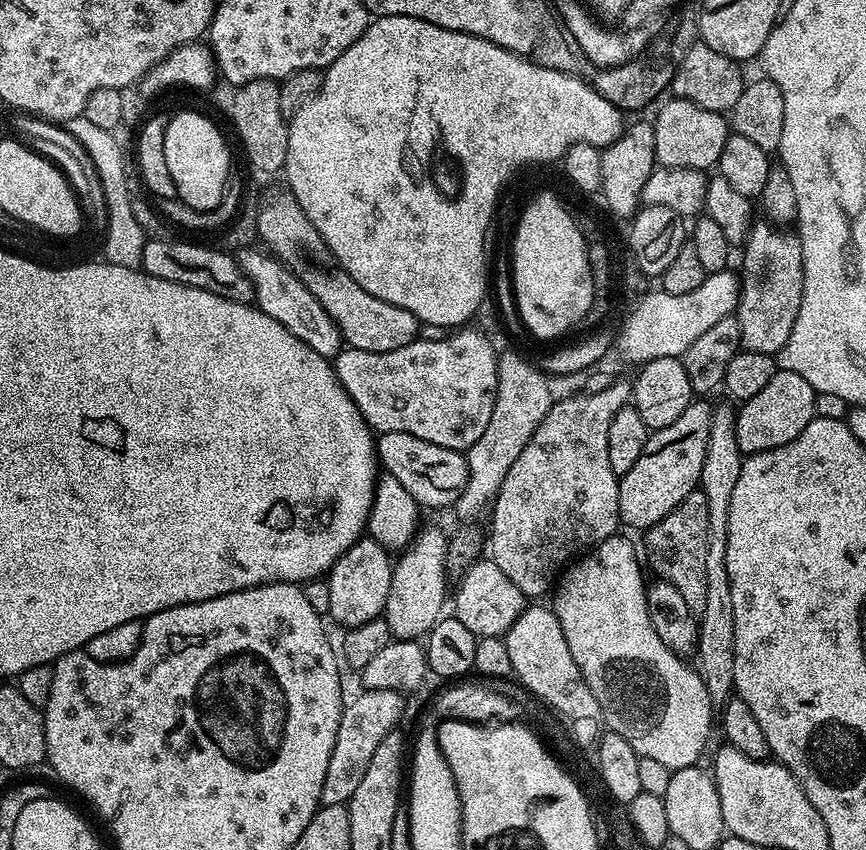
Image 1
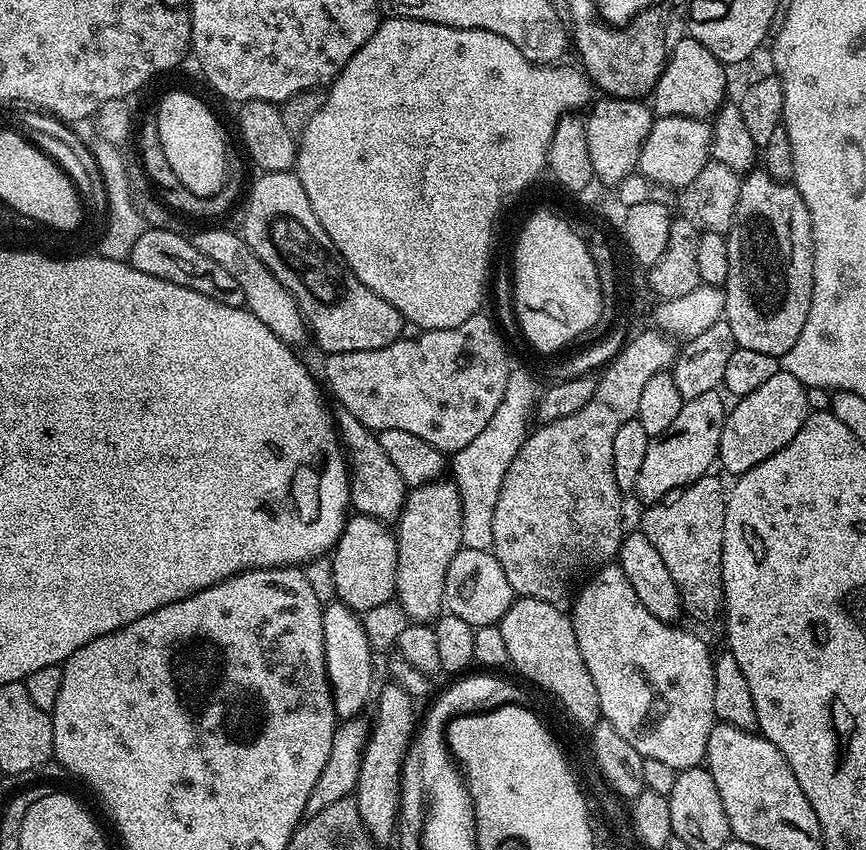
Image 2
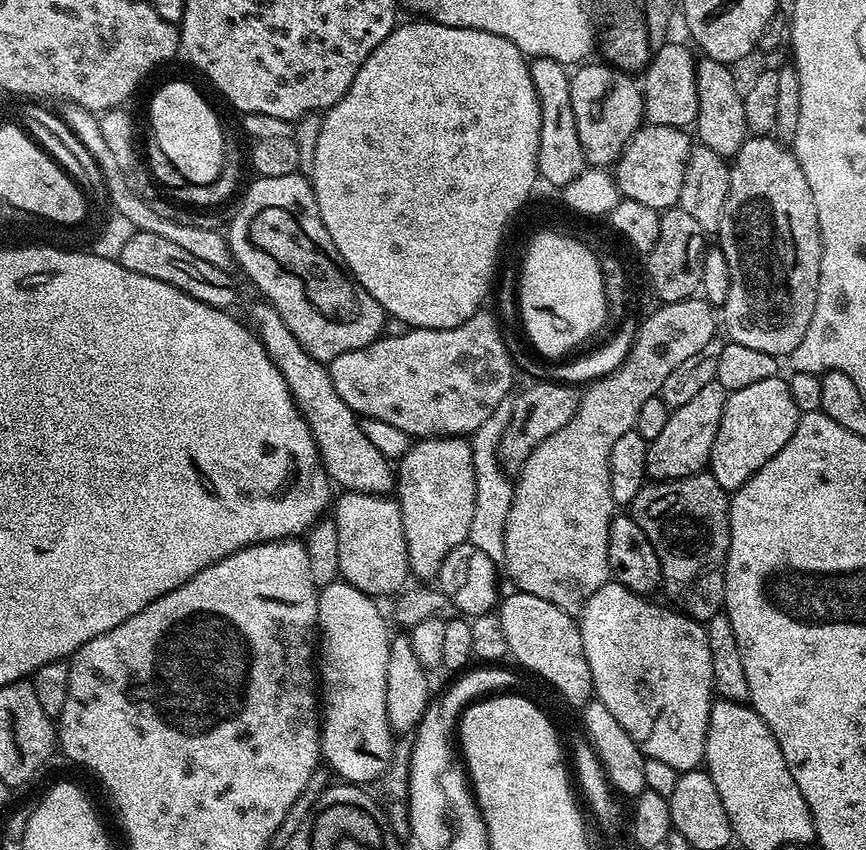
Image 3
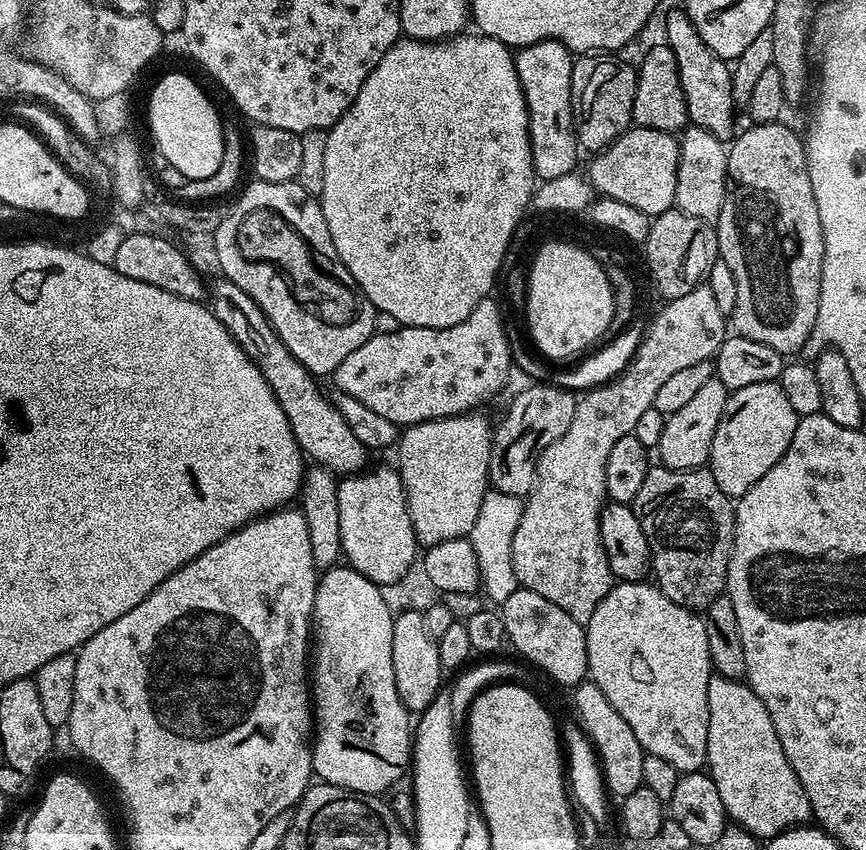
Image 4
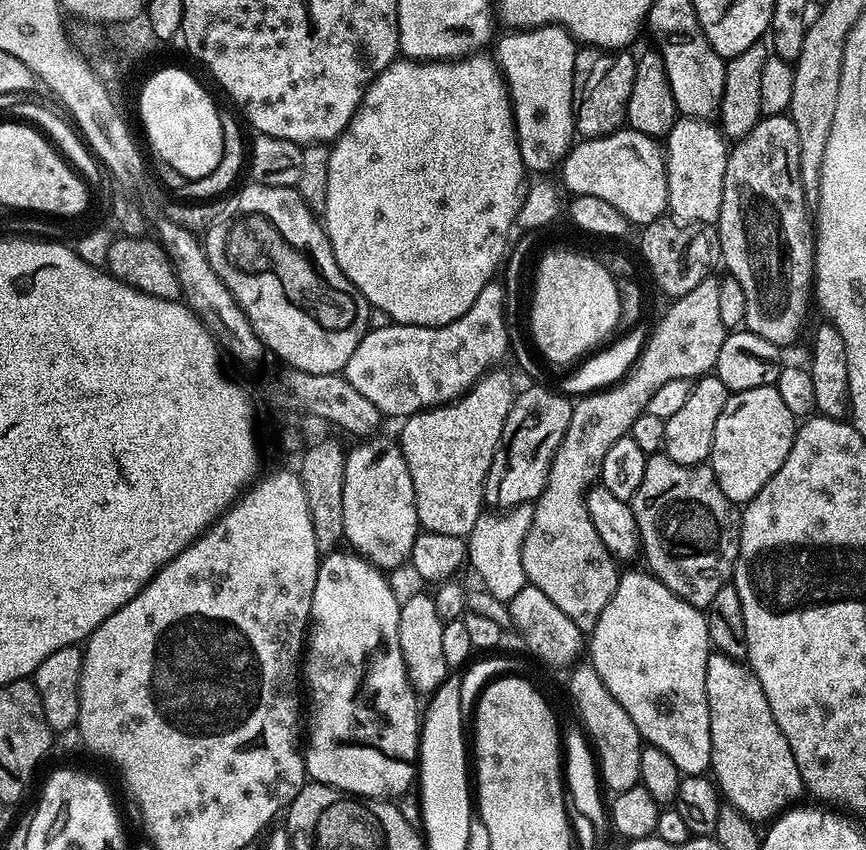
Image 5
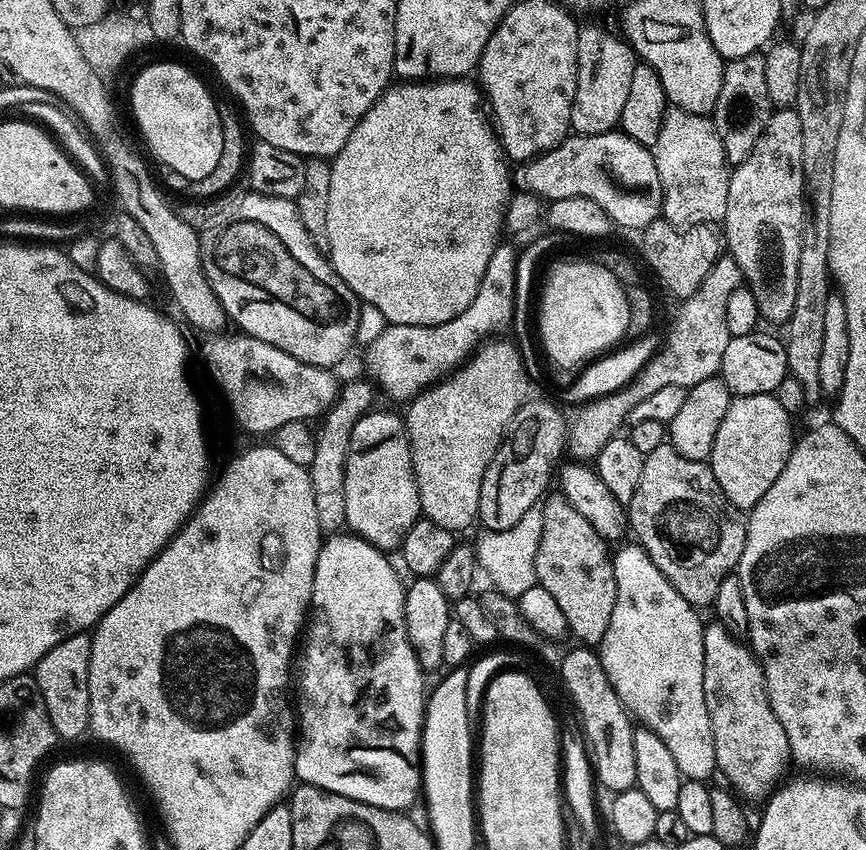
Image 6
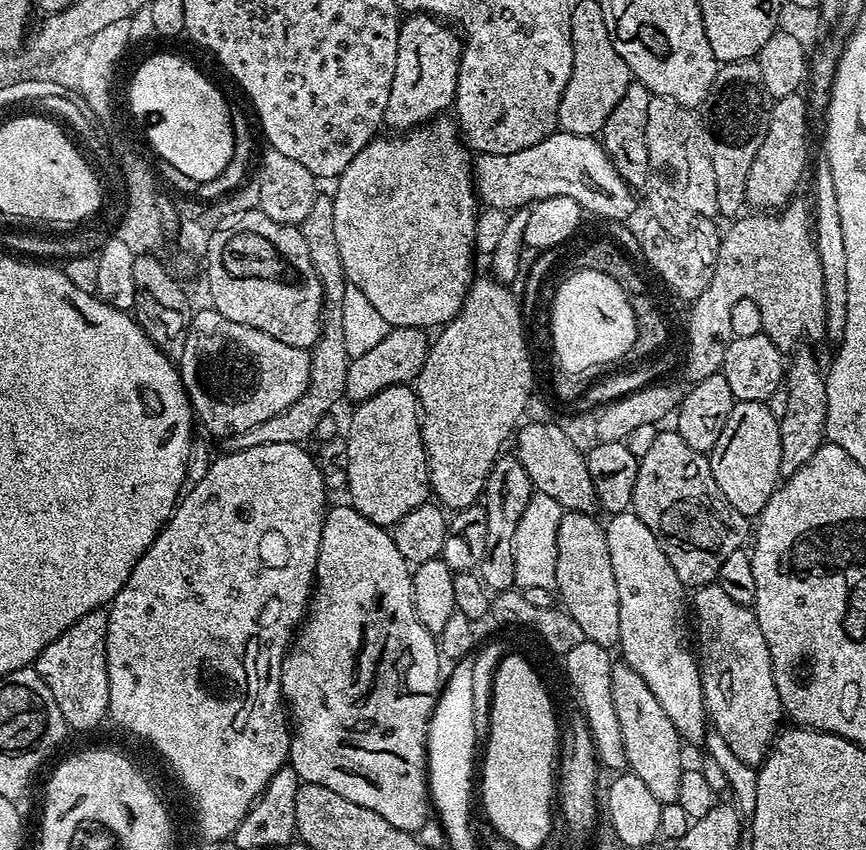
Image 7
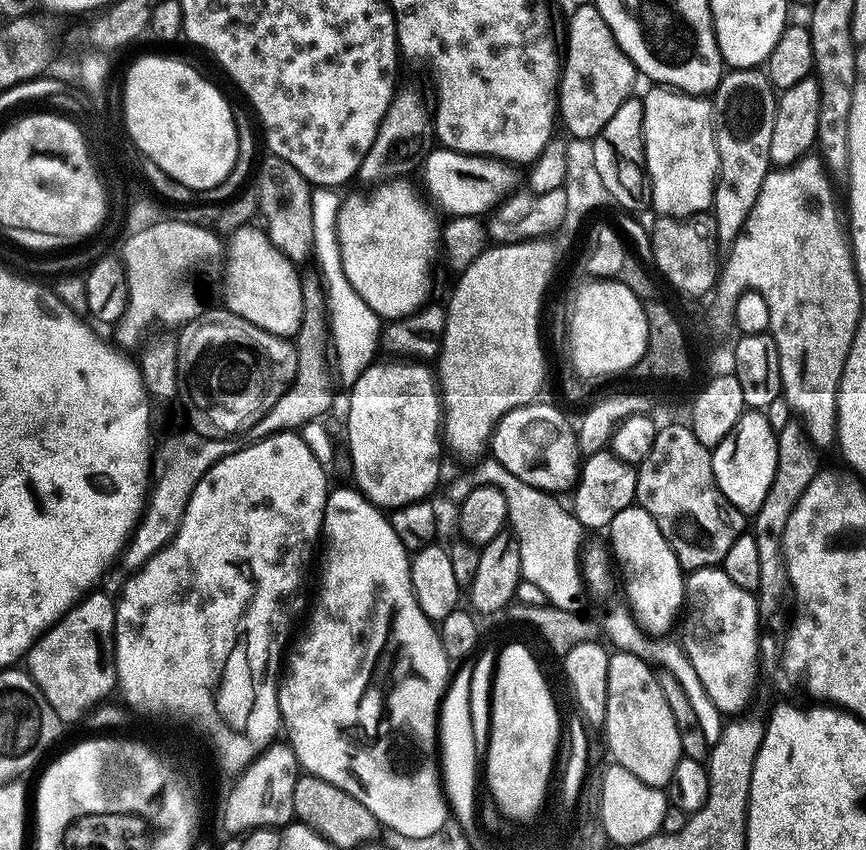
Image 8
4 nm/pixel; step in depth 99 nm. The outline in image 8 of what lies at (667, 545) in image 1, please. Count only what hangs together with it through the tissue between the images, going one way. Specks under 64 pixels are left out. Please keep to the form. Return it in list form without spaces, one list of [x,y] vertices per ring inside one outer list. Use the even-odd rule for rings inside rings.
[[[686,425],[666,426],[659,429],[654,438],[654,446],[650,454],[636,468],[636,498],[635,503],[658,522],[658,530],[662,530],[662,538],[670,542],[680,567],[685,570],[698,568],[714,568],[723,565],[726,550],[734,546],[734,538],[745,531],[745,513],[739,512],[734,505],[718,490],[716,479],[712,473],[712,454],[710,449],[702,446],[698,438],[694,438],[691,427]]]

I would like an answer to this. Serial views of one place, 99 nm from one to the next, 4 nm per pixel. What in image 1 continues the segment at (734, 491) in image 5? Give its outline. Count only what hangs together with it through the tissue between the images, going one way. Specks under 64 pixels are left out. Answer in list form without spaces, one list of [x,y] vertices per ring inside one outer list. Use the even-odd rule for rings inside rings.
[[[778,370],[754,398],[743,401],[736,412],[736,441],[741,453],[765,452],[794,442],[816,416],[816,391],[802,374]]]

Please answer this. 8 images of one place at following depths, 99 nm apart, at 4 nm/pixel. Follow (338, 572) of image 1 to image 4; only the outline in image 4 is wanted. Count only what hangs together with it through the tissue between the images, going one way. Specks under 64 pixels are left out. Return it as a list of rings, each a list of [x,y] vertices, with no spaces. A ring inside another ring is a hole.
[[[395,467],[392,468],[372,468],[359,474],[348,474],[343,477],[338,483],[338,527],[342,530],[342,556],[351,568],[356,572],[361,572],[366,578],[370,578],[378,585],[386,585],[394,582],[398,582],[400,578],[408,570],[410,570],[412,564],[417,563],[418,545],[416,543],[416,535],[414,534],[414,526],[410,522],[410,510],[408,509],[408,503],[406,502],[406,494],[404,493],[404,483],[400,481],[399,471]]]

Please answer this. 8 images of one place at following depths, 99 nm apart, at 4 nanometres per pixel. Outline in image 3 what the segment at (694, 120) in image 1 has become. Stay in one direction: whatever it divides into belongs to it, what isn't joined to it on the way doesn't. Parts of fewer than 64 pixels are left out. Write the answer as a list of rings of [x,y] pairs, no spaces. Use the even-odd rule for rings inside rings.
[[[645,123],[632,135],[632,141],[626,145],[624,153],[614,165],[614,179],[616,185],[620,187],[621,197],[642,202],[642,206],[650,206],[657,210],[677,207],[682,194],[684,175],[688,169],[688,158],[692,155],[693,147],[693,137],[685,129]]]

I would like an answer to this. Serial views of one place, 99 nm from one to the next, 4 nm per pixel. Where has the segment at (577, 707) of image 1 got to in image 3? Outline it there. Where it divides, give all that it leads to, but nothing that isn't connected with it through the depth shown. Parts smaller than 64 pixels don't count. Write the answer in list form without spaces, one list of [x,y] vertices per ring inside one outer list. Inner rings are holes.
[[[519,590],[513,591],[513,596],[508,596],[499,601],[498,604],[498,615],[500,621],[502,622],[502,630],[506,633],[506,642],[508,643],[508,650],[511,659],[517,660],[524,668],[529,668],[536,676],[541,676],[558,695],[564,700],[569,700],[572,704],[577,704],[577,706],[583,706],[588,703],[589,700],[593,699],[594,693],[592,690],[592,679],[590,678],[590,666],[586,662],[586,650],[582,650],[582,634],[580,633],[580,625],[574,619],[573,613],[563,612],[558,610],[558,606],[554,606],[554,602],[546,602],[546,598],[534,598],[534,594],[526,594]]]

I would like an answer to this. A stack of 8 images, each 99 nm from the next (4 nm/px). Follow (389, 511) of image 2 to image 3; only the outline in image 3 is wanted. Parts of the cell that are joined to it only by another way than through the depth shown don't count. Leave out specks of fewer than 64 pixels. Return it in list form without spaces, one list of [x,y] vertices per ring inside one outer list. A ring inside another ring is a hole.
[[[259,302],[252,308],[256,315],[254,331],[264,344],[268,357],[278,366],[282,378],[286,378],[290,394],[298,406],[301,416],[312,431],[320,460],[324,463],[329,481],[344,492],[361,492],[375,496],[389,495],[396,487],[396,472],[393,461],[387,460],[382,450],[377,450],[370,438],[362,434],[361,417],[342,400],[331,381],[329,369],[315,360],[309,352],[290,334],[290,326],[282,322],[280,315],[267,303]]]

